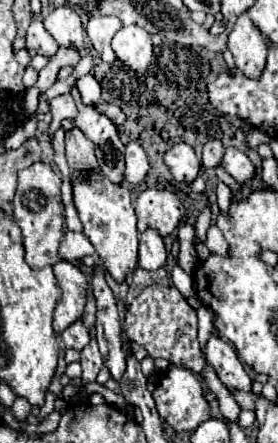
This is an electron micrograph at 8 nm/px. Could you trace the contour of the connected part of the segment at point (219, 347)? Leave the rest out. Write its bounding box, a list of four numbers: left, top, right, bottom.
[206,337,252,391]

